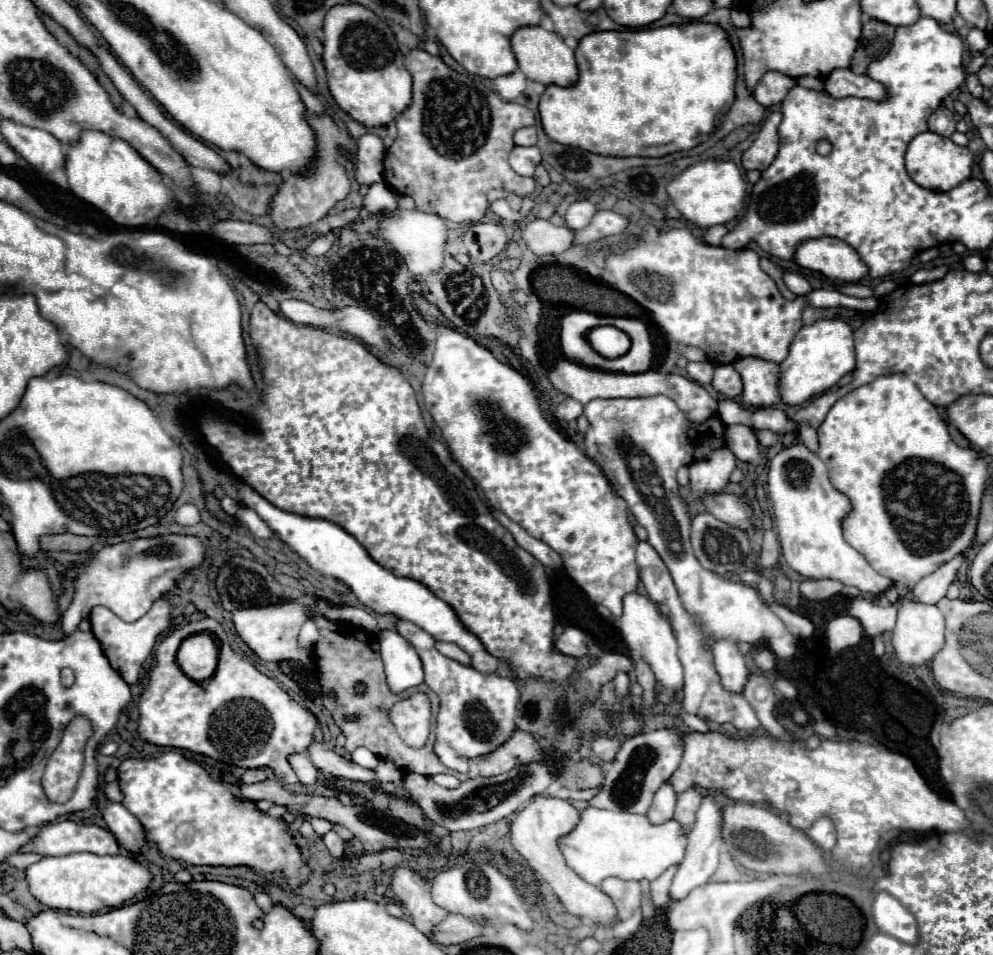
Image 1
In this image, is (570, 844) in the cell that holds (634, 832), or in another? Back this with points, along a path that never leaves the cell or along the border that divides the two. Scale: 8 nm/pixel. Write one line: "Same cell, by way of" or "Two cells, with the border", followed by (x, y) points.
Same cell, by way of (602, 842)

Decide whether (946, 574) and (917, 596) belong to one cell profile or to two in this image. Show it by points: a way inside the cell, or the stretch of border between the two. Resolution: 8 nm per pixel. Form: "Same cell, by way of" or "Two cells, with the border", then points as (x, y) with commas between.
Same cell, by way of (934, 588)

